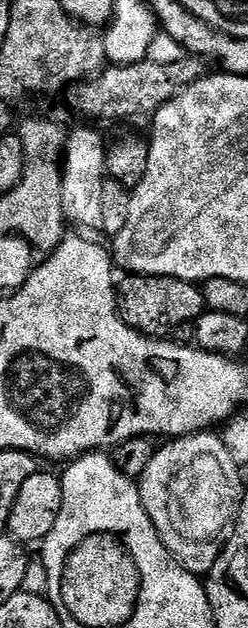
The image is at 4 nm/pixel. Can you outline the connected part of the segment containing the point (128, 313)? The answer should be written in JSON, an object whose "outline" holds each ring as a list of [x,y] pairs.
{"outline":[[[126,275],[116,289],[118,311],[138,333],[146,337],[165,338],[181,325],[189,326],[204,311],[202,290],[193,281],[181,281],[175,277],[144,277]]]}

